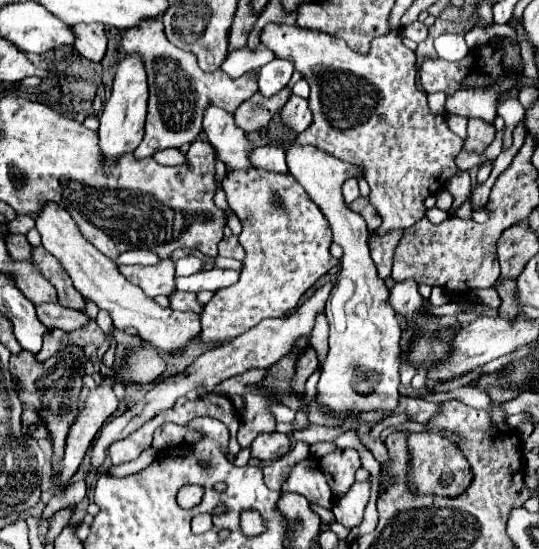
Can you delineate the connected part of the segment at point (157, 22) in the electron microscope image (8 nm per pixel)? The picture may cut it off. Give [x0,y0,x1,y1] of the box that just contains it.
[123,17,257,159]

